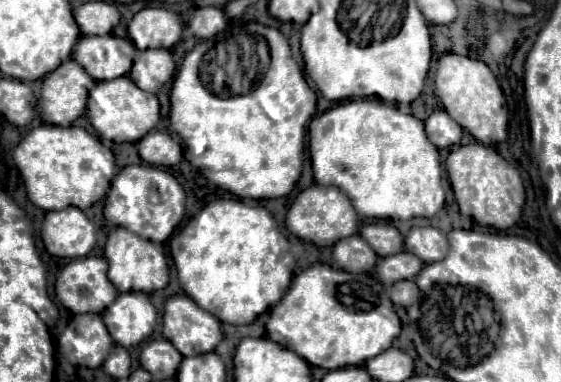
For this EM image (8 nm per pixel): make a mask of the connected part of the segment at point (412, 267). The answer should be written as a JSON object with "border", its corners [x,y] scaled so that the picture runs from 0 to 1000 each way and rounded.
{"border":[[[729,657],[708,662],[704,673],[683,673],[672,683],[672,725],[686,746],[701,746],[718,730],[736,730],[754,699],[754,683]]]}

